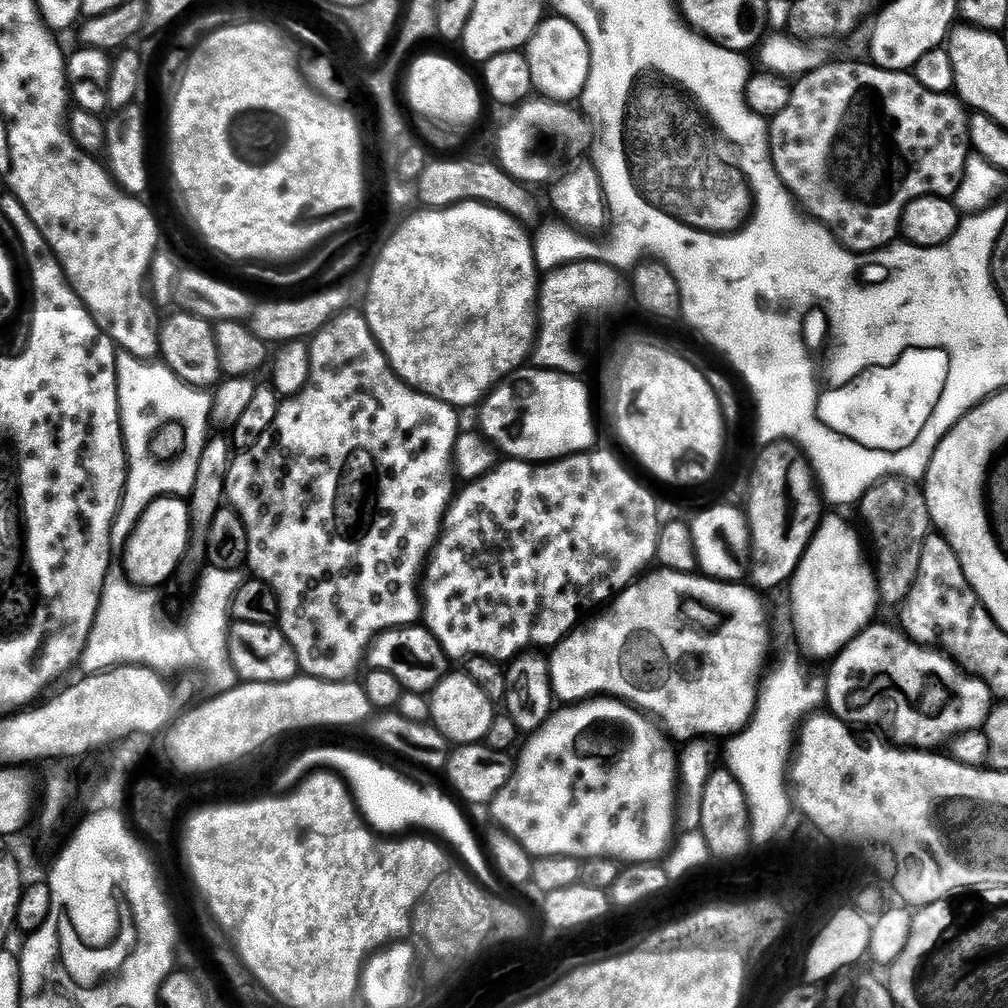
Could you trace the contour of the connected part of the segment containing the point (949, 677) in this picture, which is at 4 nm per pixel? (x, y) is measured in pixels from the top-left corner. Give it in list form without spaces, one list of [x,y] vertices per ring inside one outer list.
[[[880,623],[869,624],[831,661],[832,669],[826,677],[827,711],[849,726],[877,724],[897,740],[897,745],[908,750],[936,750],[939,744],[947,745],[963,732],[983,729],[994,707],[994,697],[987,686],[935,647],[917,644],[899,627],[887,628]]]

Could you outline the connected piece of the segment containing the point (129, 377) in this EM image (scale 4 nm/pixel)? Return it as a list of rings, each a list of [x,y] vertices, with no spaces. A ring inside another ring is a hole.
[[[120,350],[120,351],[117,351],[117,353],[116,353],[116,385],[117,385],[117,386],[118,386],[118,392],[117,392],[117,398],[118,398],[118,400],[119,400],[119,401],[120,401],[120,426],[121,426],[121,428],[123,428],[123,430],[124,430],[124,448],[125,448],[125,450],[126,450],[126,451],[127,451],[127,452],[128,452],[128,483],[127,483],[127,484],[125,484],[125,486],[124,486],[124,497],[123,497],[123,498],[121,498],[121,500],[120,500],[120,501],[119,501],[119,510],[118,510],[118,514],[117,514],[117,515],[116,515],[116,517],[115,517],[115,518],[114,518],[114,522],[113,522],[113,523],[112,523],[112,538],[113,538],[113,541],[116,541],[116,542],[124,542],[124,541],[127,541],[127,539],[128,539],[128,537],[129,537],[129,536],[131,536],[131,535],[132,535],[132,531],[133,531],[133,530],[134,530],[134,529],[136,529],[136,524],[137,524],[137,522],[139,522],[139,521],[140,521],[140,519],[141,519],[141,518],[142,518],[142,514],[143,514],[143,513],[144,513],[144,511],[145,511],[145,510],[146,510],[146,509],[148,509],[148,507],[150,507],[150,505],[151,505],[151,504],[153,504],[153,503],[154,503],[154,501],[155,501],[155,500],[159,500],[159,499],[161,499],[161,498],[188,498],[188,497],[189,497],[189,496],[190,496],[190,495],[191,495],[191,493],[192,493],[192,487],[193,487],[193,486],[194,486],[194,484],[195,484],[195,474],[196,474],[196,471],[197,471],[197,470],[198,470],[198,464],[199,464],[199,458],[200,458],[200,455],[201,455],[201,454],[202,454],[202,453],[203,453],[203,450],[204,450],[204,447],[205,447],[205,445],[206,445],[206,441],[207,441],[207,440],[208,440],[208,439],[209,439],[209,436],[210,436],[210,432],[208,432],[208,428],[209,428],[209,429],[210,429],[210,417],[211,417],[211,414],[212,414],[212,401],[213,401],[213,397],[212,397],[212,396],[211,396],[211,395],[209,395],[209,393],[208,393],[208,392],[207,392],[207,391],[204,391],[204,390],[201,390],[201,389],[199,389],[199,388],[196,388],[196,387],[194,387],[194,385],[192,385],[192,384],[187,384],[187,382],[185,382],[185,380],[183,380],[183,379],[182,379],[182,378],[178,378],[178,377],[177,377],[177,376],[175,376],[175,375],[174,375],[174,373],[172,373],[172,372],[171,372],[171,370],[170,370],[170,369],[168,369],[168,368],[167,368],[167,366],[161,366],[161,365],[160,365],[160,364],[159,364],[159,363],[157,363],[157,364],[158,364],[158,365],[156,365],[156,362],[145,362],[145,361],[142,361],[142,360],[139,360],[139,358],[137,358],[137,356],[132,356],[132,355],[131,355],[131,354],[130,354],[130,353],[129,353],[129,352],[125,352],[125,351],[123,351],[123,350]],[[159,431],[160,431],[160,432],[164,432],[164,431],[165,431],[165,432],[164,432],[164,434],[165,434],[165,436],[166,436],[166,437],[168,437],[168,438],[170,438],[170,437],[172,437],[172,436],[173,436],[173,434],[174,434],[174,436],[175,436],[175,438],[174,438],[174,440],[168,440],[168,441],[166,441],[166,442],[165,442],[165,444],[164,444],[164,440],[163,440],[163,438],[162,438],[162,437],[160,437],[160,436],[156,436],[156,434],[157,434],[157,433],[158,433],[158,432],[159,432]]]

